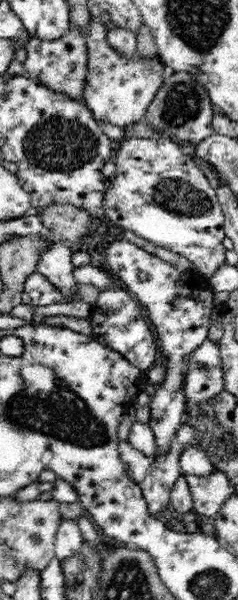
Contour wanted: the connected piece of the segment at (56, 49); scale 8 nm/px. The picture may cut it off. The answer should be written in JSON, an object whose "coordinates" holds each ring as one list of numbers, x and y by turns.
{"coordinates":[[70,22,66,34,56,39,29,38,26,51,27,56,23,65,28,77,32,77,54,92,64,93,74,100,84,102,81,100,81,88,84,85,87,40,82,25]]}

